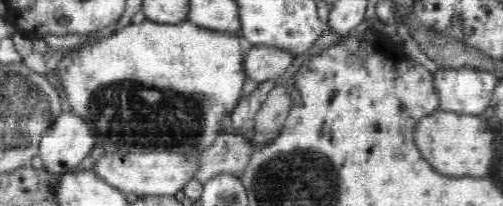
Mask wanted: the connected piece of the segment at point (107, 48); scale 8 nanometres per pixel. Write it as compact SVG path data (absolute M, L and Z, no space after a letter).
M143 20L138 24L128 24L118 31L108 33L106 38L96 40L90 43L84 43L78 51L72 51L66 54L57 65L55 75L58 75L59 87L62 87L63 95L66 95L68 109L74 112L74 115L86 122L90 128L90 133L95 141L95 147L102 147L112 153L140 153L146 149L152 150L180 150L187 157L194 156L194 148L205 151L212 147L214 140L223 131L220 126L222 119L233 111L240 101L242 87L246 81L246 72L244 72L244 47L248 46L239 37L227 36L226 33L218 33L216 30L210 30L186 21L182 24L160 24L158 22Z

